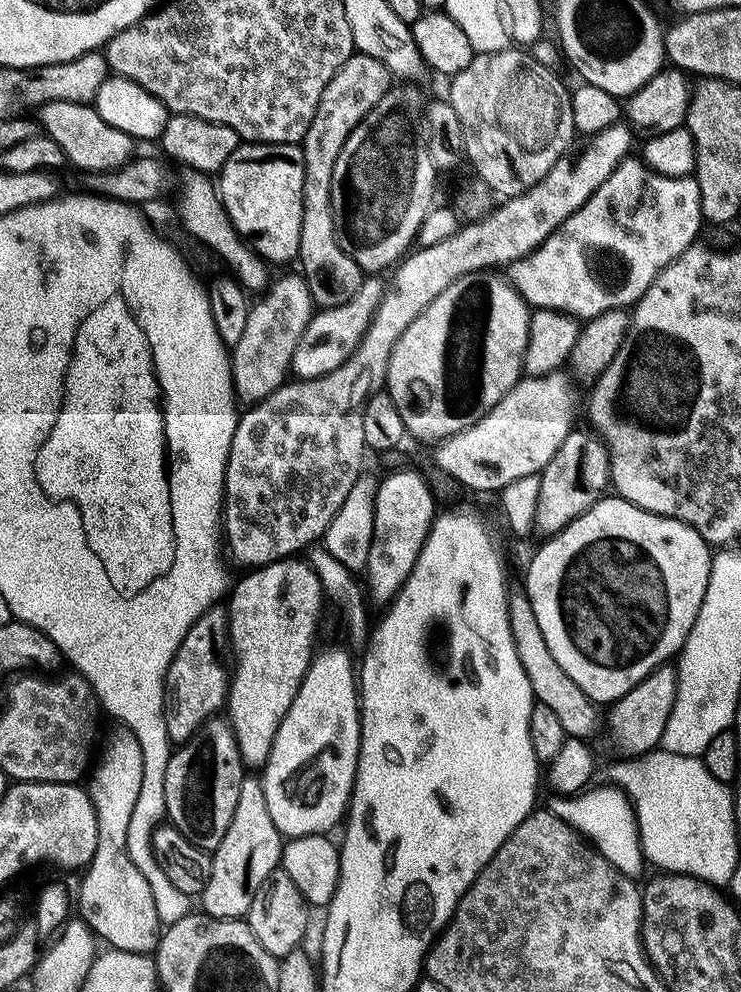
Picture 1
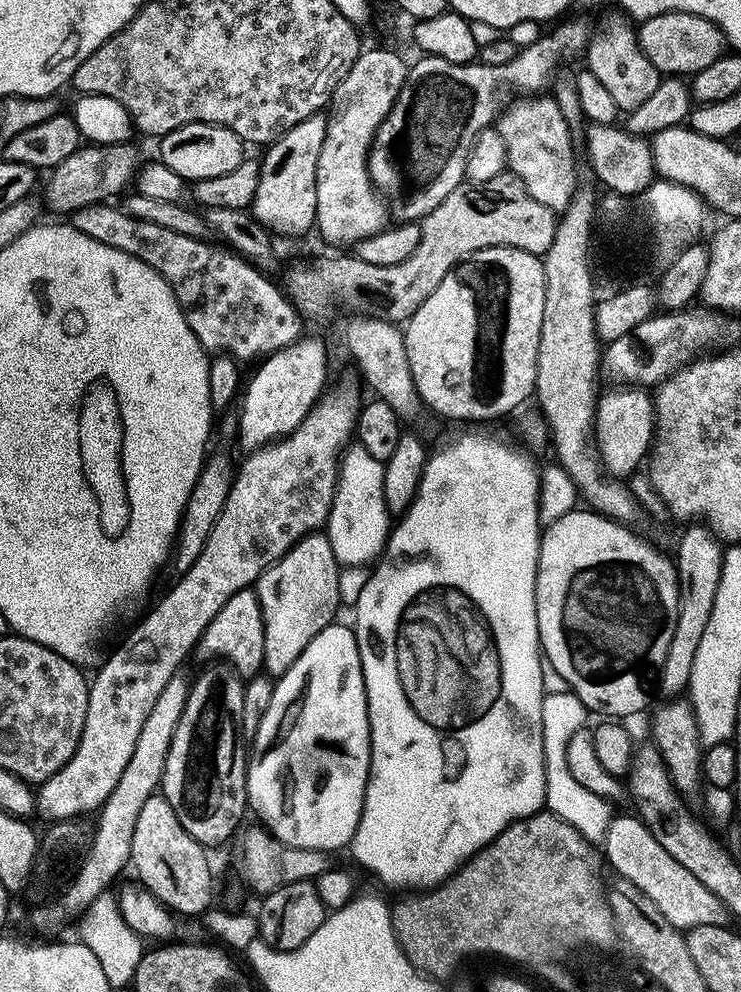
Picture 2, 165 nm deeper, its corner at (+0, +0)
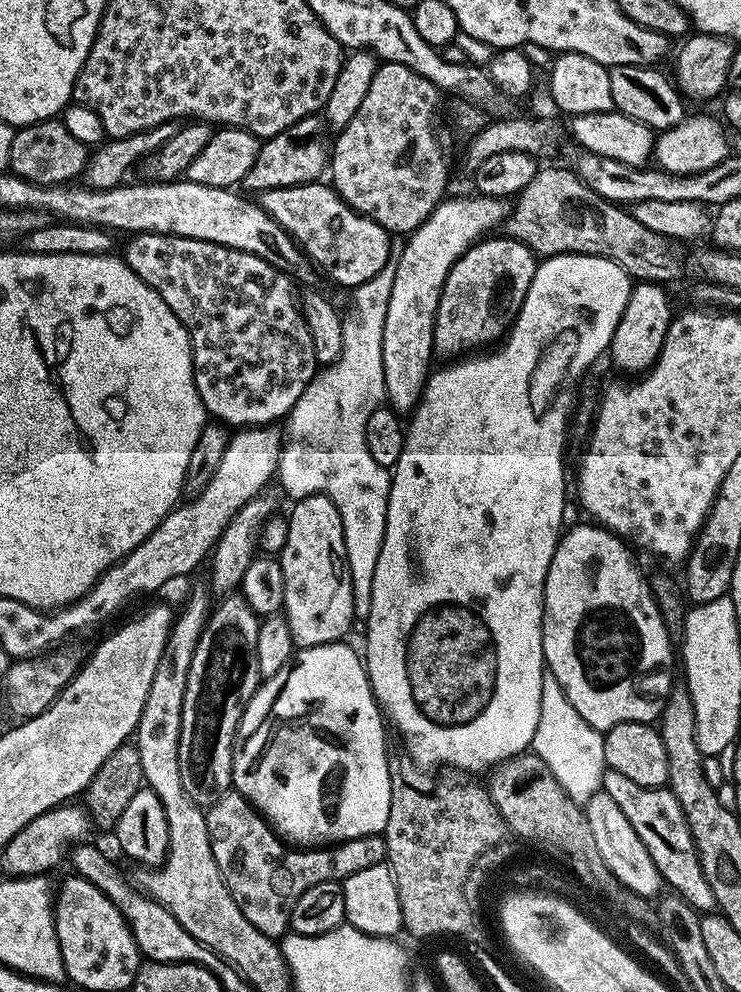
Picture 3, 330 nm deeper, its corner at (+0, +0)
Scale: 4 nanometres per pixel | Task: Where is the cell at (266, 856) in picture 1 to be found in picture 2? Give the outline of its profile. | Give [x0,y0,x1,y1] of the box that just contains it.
[242,534,342,741]

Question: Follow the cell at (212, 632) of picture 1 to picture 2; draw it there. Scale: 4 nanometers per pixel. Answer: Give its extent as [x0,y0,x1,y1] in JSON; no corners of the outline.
[198,588,266,678]

